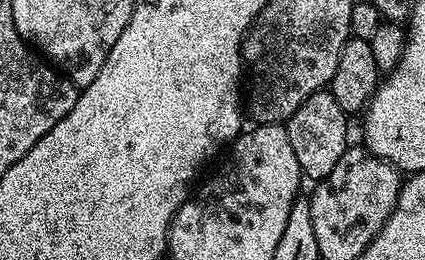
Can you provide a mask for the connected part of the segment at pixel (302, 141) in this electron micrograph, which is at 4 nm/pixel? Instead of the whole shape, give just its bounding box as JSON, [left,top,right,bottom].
[285,91,349,183]

